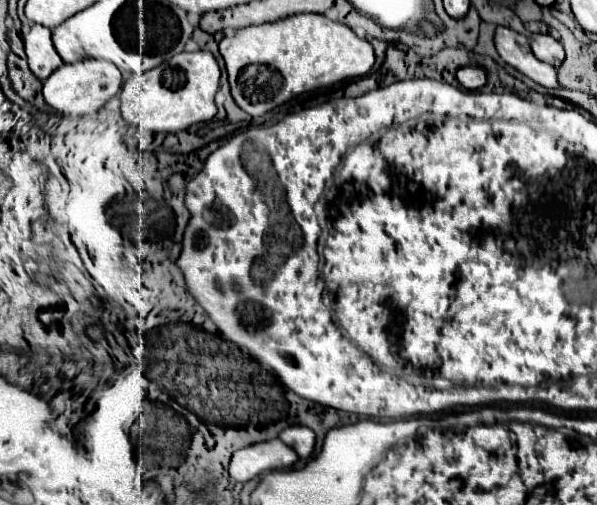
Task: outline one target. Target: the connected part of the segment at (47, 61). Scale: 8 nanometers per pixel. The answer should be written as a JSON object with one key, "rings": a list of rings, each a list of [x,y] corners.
{"rings":[[[35,24],[31,28],[31,32],[27,36],[23,36],[23,44],[25,44],[29,68],[41,82],[45,78],[49,78],[63,64],[63,60],[59,58],[59,54],[53,48],[49,28]]]}

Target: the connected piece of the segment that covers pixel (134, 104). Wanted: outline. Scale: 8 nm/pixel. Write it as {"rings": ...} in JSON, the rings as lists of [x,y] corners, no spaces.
{"rings":[[[181,52],[167,66],[153,68],[147,74],[135,74],[123,84],[119,94],[123,120],[151,132],[179,132],[191,124],[211,120],[217,112],[213,98],[219,76],[217,60],[209,52]]]}

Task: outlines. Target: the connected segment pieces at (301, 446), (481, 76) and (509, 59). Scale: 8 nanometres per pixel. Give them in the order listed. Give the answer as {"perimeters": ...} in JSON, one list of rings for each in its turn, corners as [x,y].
{"perimeters":[[[[289,426],[279,434],[279,438],[287,446],[291,446],[297,452],[297,456],[303,460],[309,458],[315,448],[315,432],[307,426]]],[[[463,66],[457,70],[457,80],[467,90],[479,90],[487,84],[487,72],[477,66]]],[[[497,26],[493,42],[495,42],[495,48],[497,48],[499,56],[503,58],[503,62],[507,62],[515,70],[519,70],[523,76],[531,78],[533,82],[537,82],[545,88],[559,88],[557,70],[533,56],[527,36],[519,34],[511,28],[505,28],[505,26]]]]}

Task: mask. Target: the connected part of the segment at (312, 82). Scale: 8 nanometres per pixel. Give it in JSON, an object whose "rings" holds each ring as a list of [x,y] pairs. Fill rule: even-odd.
{"rings":[[[295,14],[281,18],[271,24],[257,24],[257,26],[245,26],[235,30],[233,36],[225,36],[219,42],[219,52],[225,60],[227,74],[229,74],[229,86],[233,100],[241,110],[245,110],[251,116],[261,116],[269,112],[271,108],[291,100],[293,96],[299,96],[303,92],[331,86],[335,82],[347,80],[347,78],[361,78],[365,76],[373,62],[373,46],[359,38],[349,26],[331,22],[323,14]]]}

